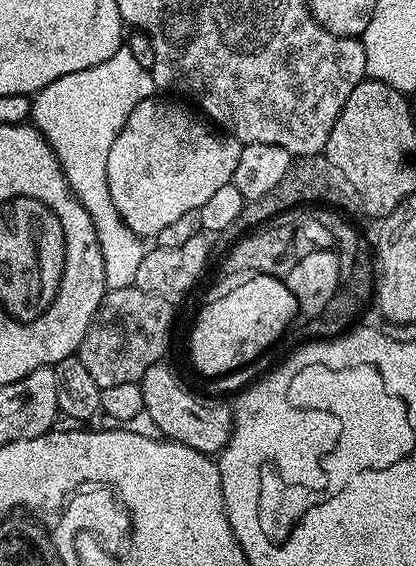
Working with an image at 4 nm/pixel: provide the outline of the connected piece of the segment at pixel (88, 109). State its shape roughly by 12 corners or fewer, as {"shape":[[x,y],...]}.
{"shape":[[122,47],[47,83],[32,124],[91,215],[106,290],[134,287],[146,242],[123,223],[107,155],[154,93]]}

